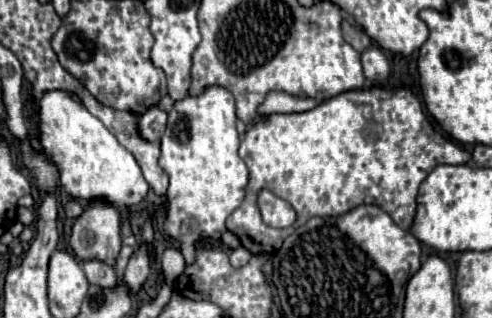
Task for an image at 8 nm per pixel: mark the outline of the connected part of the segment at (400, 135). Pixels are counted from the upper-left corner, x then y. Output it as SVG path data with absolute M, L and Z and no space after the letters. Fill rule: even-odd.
M381 87L345 91L303 113L273 113L261 117L245 133L245 139L239 147L239 157L249 167L249 185L245 201L229 215L227 229L235 233L241 245L251 253L275 253L283 239L299 225L305 225L311 217L343 215L349 209L365 203L377 203L395 219L399 227L409 229L417 209L417 193L423 179L437 165L465 165L471 161L469 151L433 129L414 93L405 88L387 91ZM261 189L269 189L277 197L291 203L297 213L297 221L289 229L273 229L263 223L257 207L257 193Z

